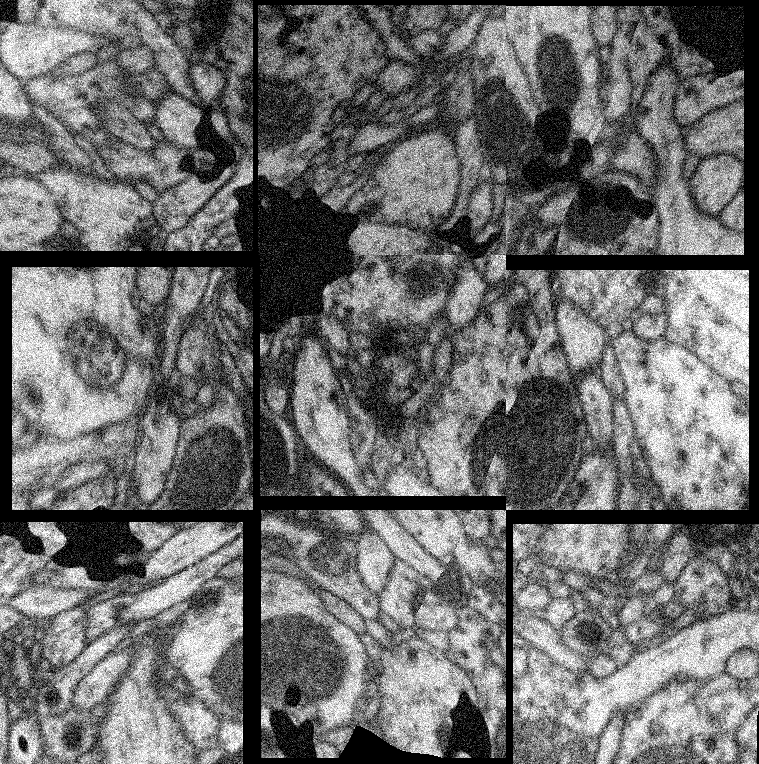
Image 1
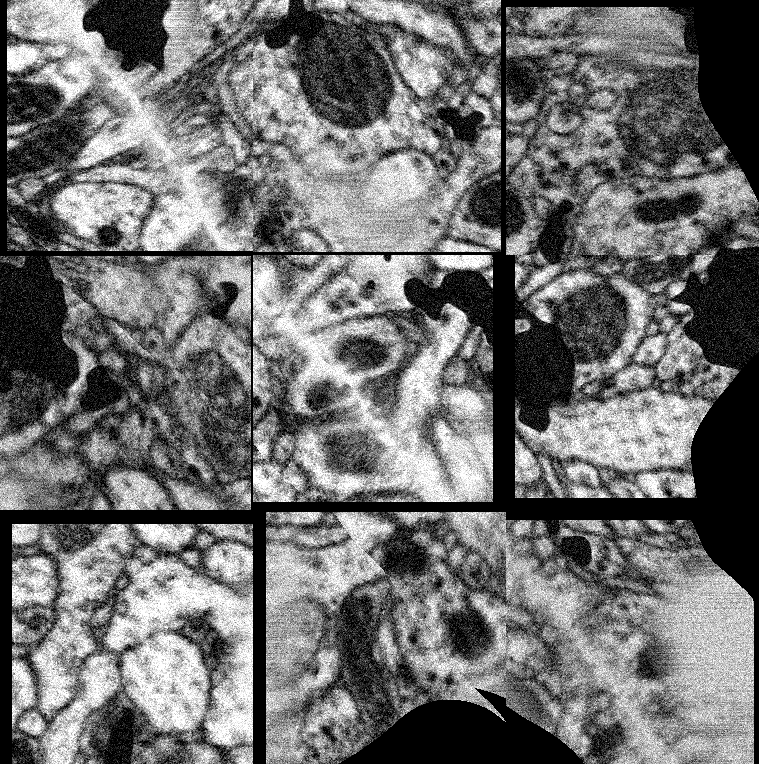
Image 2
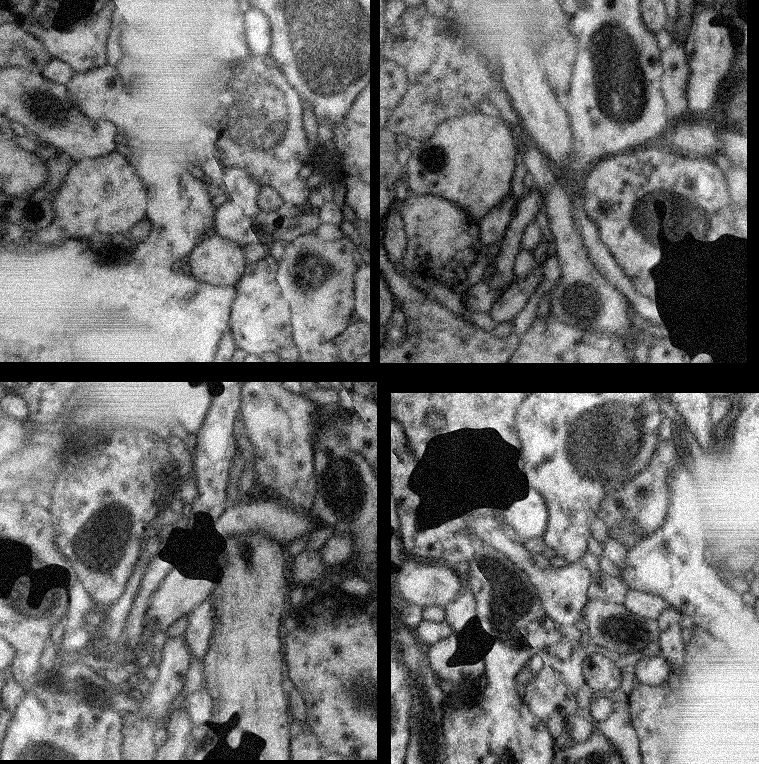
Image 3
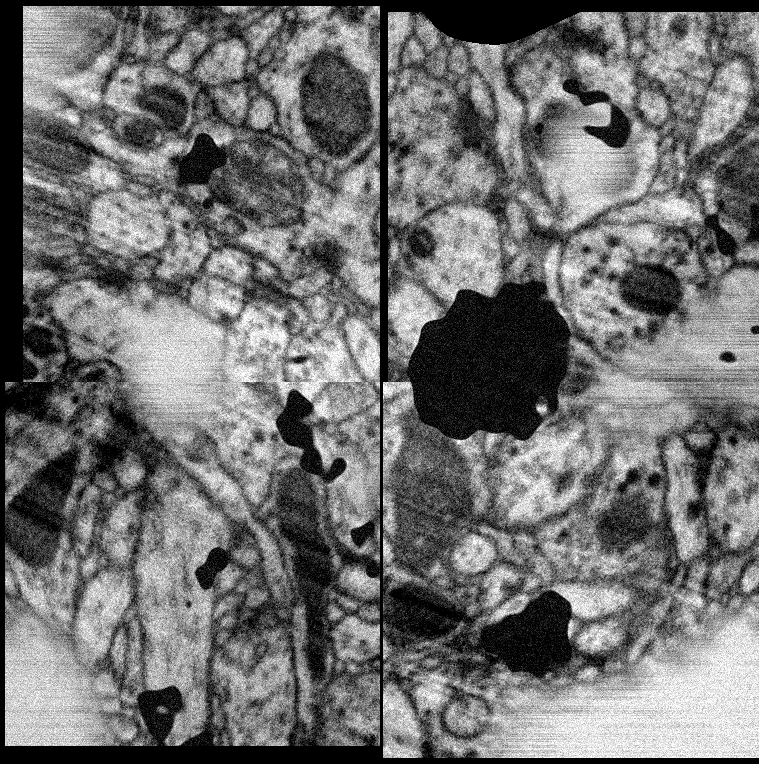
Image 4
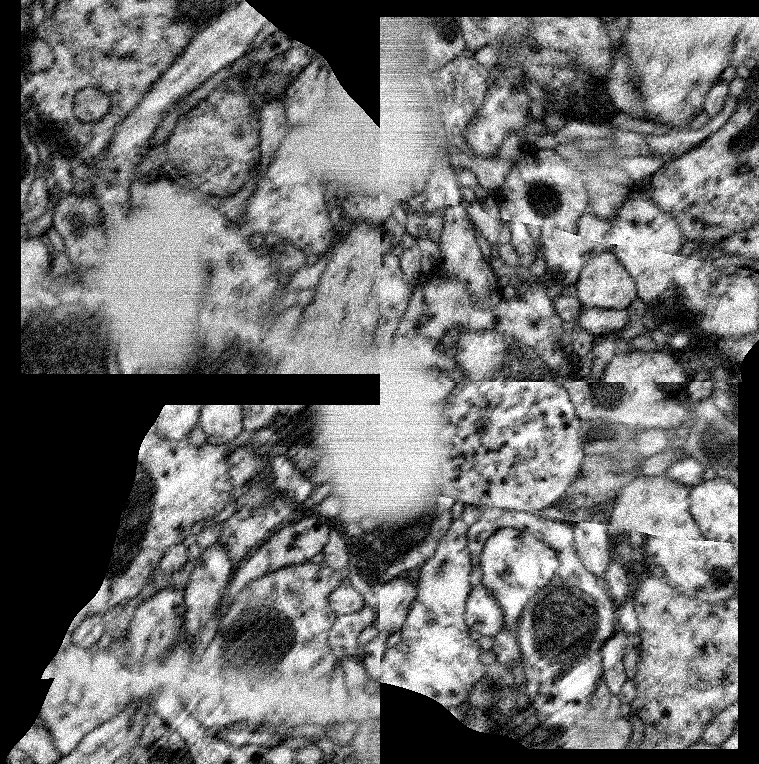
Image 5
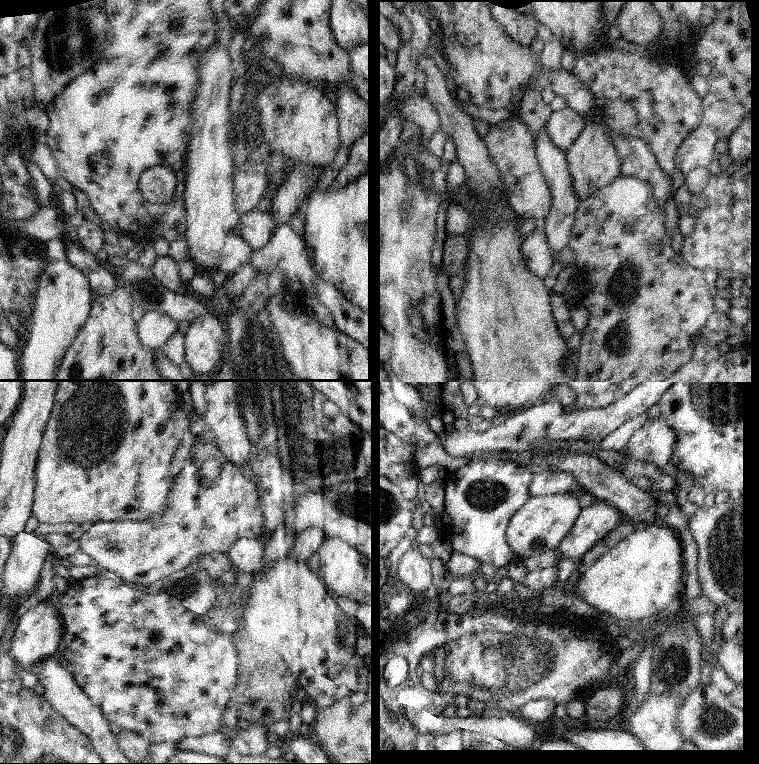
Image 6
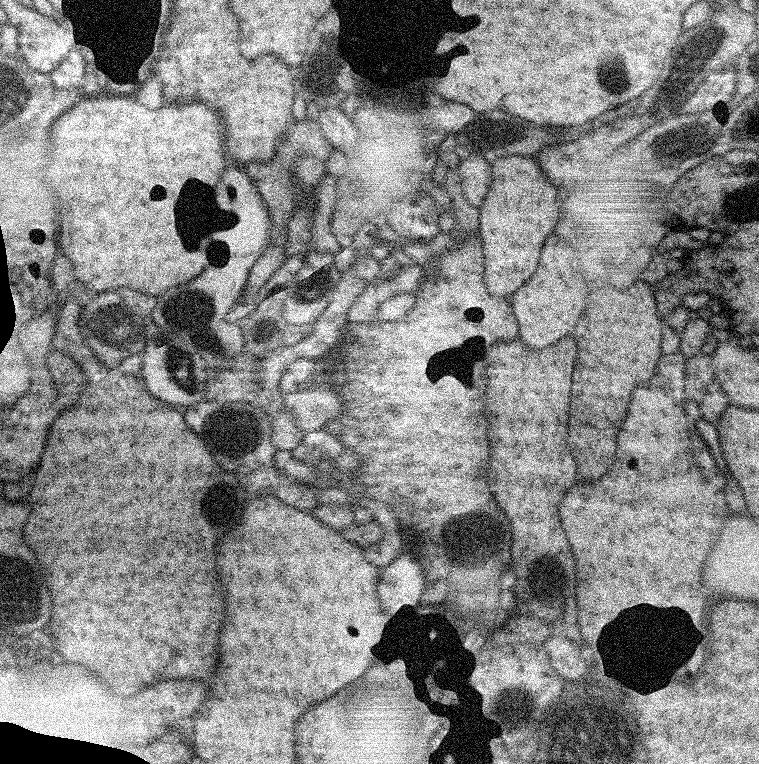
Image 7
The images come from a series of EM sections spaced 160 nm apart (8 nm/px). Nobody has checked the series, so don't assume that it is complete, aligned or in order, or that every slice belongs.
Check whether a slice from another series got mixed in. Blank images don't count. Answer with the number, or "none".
7

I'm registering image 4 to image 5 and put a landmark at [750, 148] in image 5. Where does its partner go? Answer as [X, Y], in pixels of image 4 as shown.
[66, 437]

